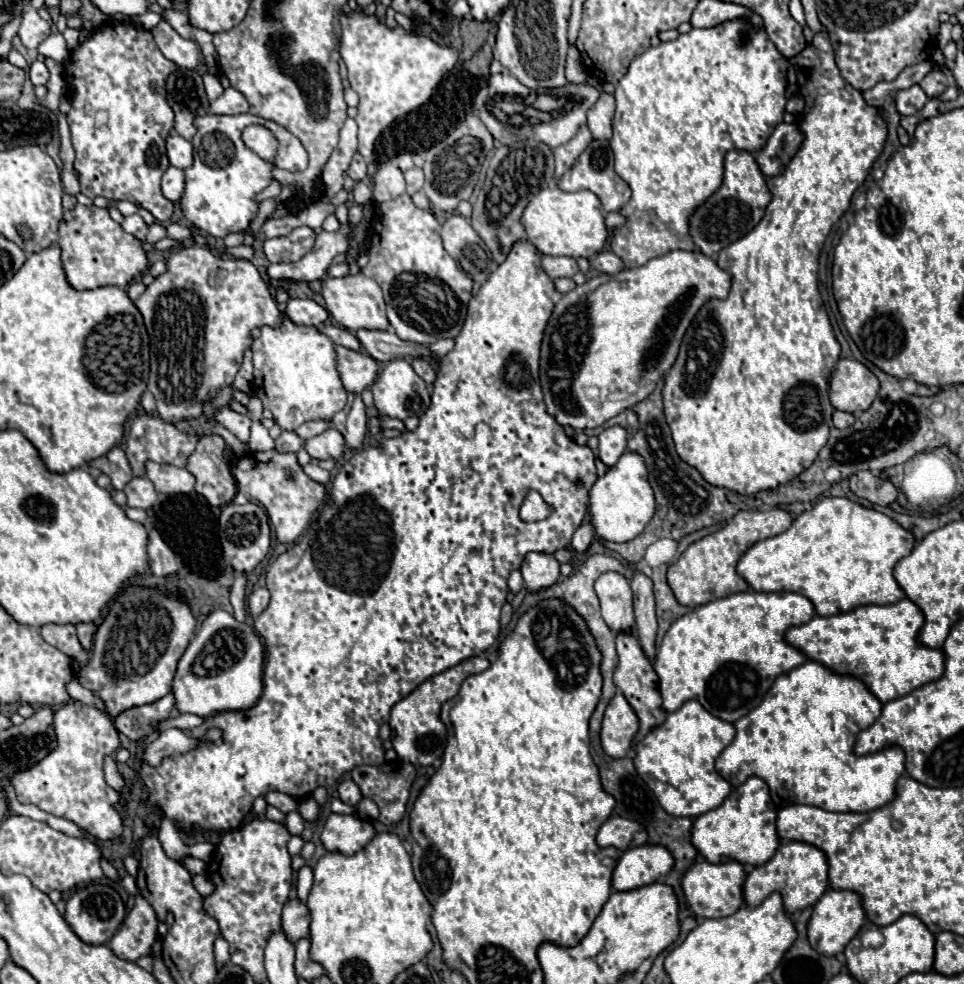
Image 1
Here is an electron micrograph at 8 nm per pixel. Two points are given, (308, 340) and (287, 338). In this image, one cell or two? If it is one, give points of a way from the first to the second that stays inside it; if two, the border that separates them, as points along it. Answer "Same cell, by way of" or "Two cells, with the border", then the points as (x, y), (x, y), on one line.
Same cell, by way of (296, 341)

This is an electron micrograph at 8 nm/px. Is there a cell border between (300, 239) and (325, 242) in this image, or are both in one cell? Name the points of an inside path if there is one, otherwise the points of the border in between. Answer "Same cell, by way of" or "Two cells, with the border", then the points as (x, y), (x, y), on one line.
Two cells, with the border (270, 263), (291, 263), (299, 261), (300, 259), (302, 259), (302, 257), (305, 257), (313, 249), (318, 233)

